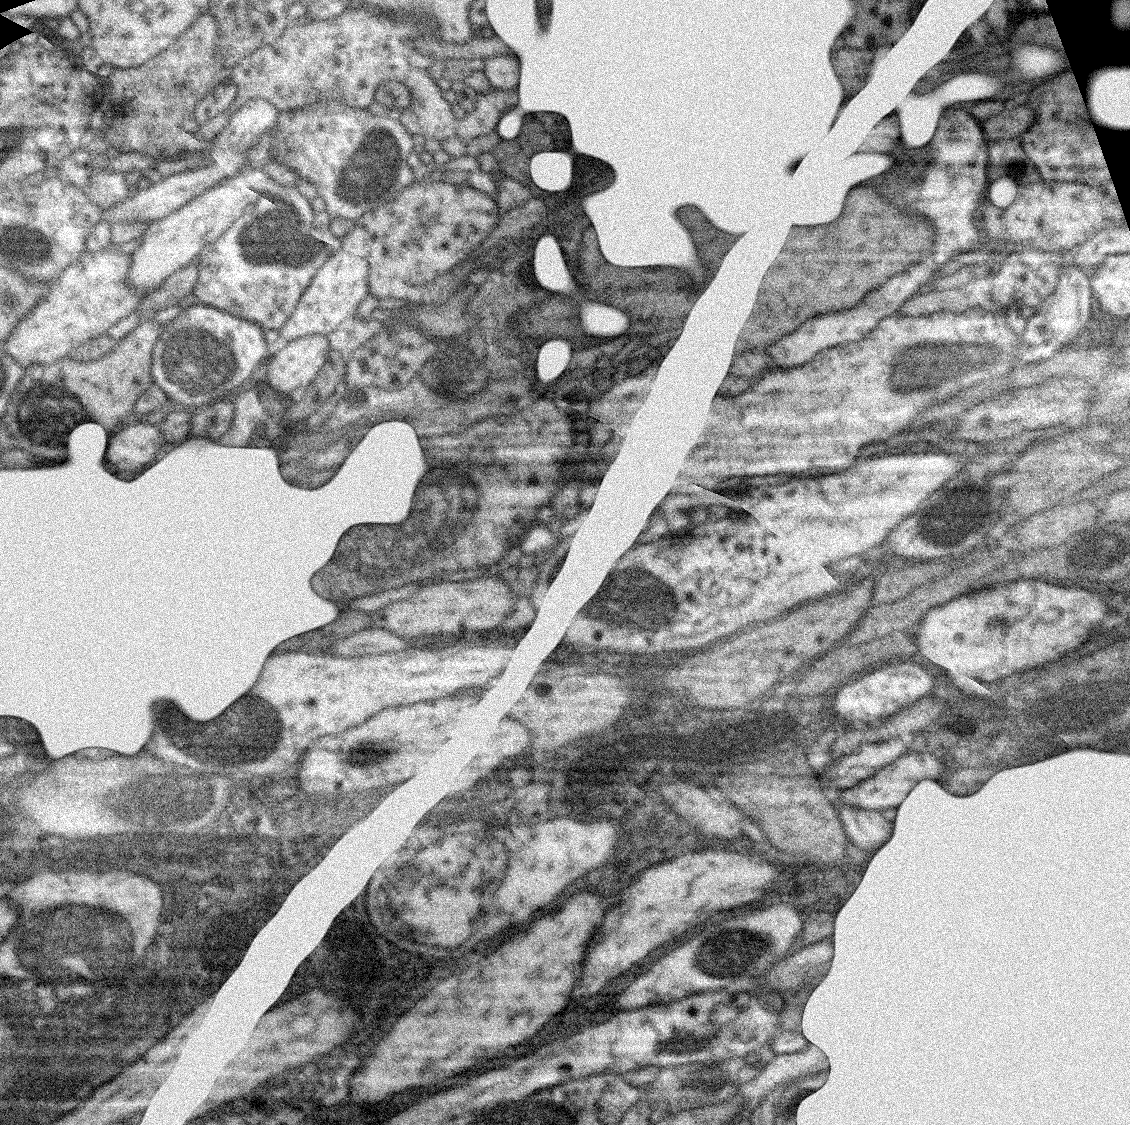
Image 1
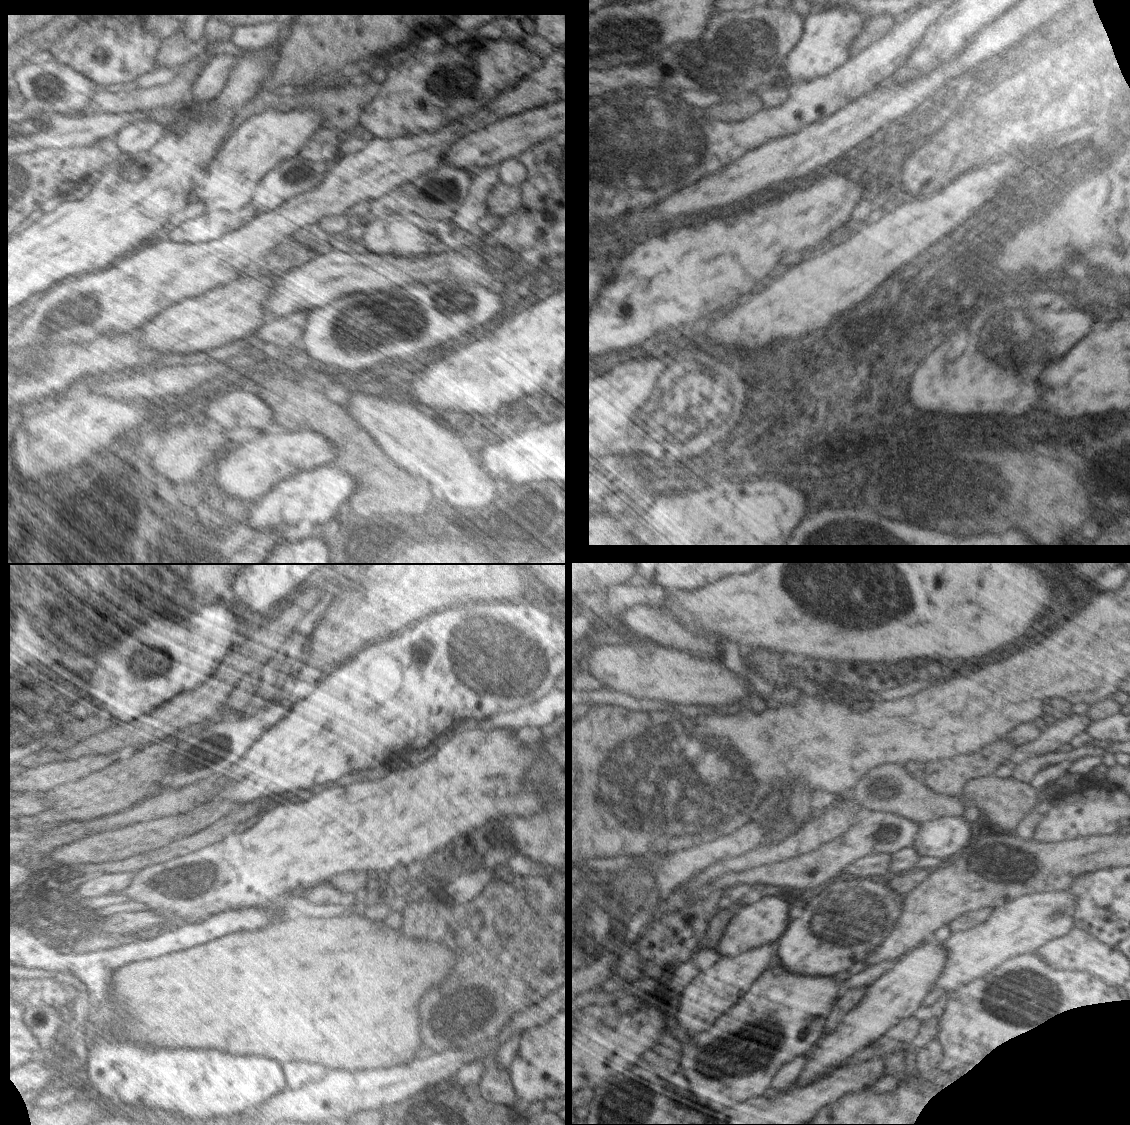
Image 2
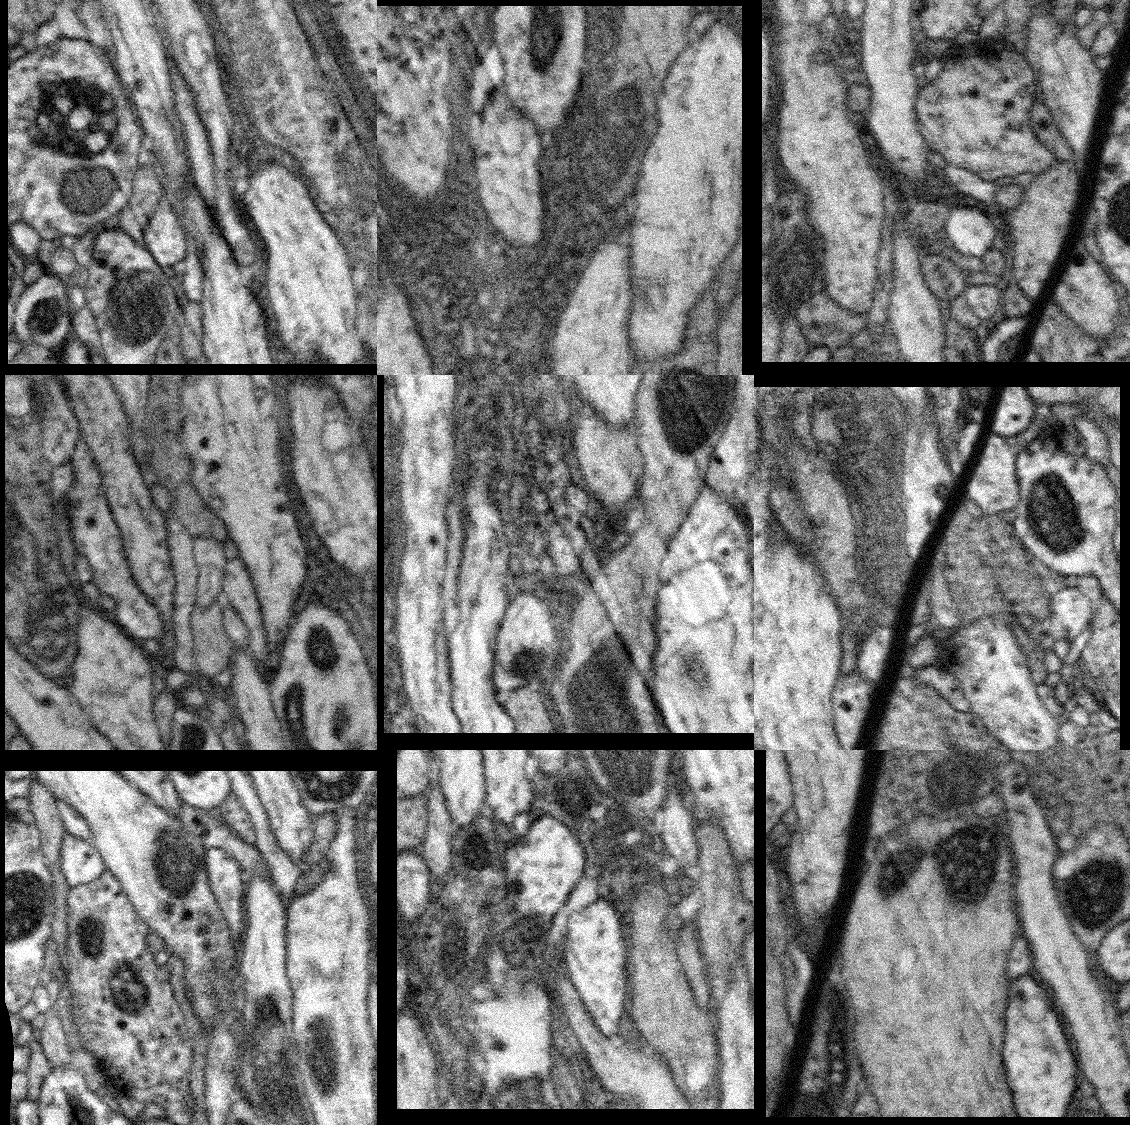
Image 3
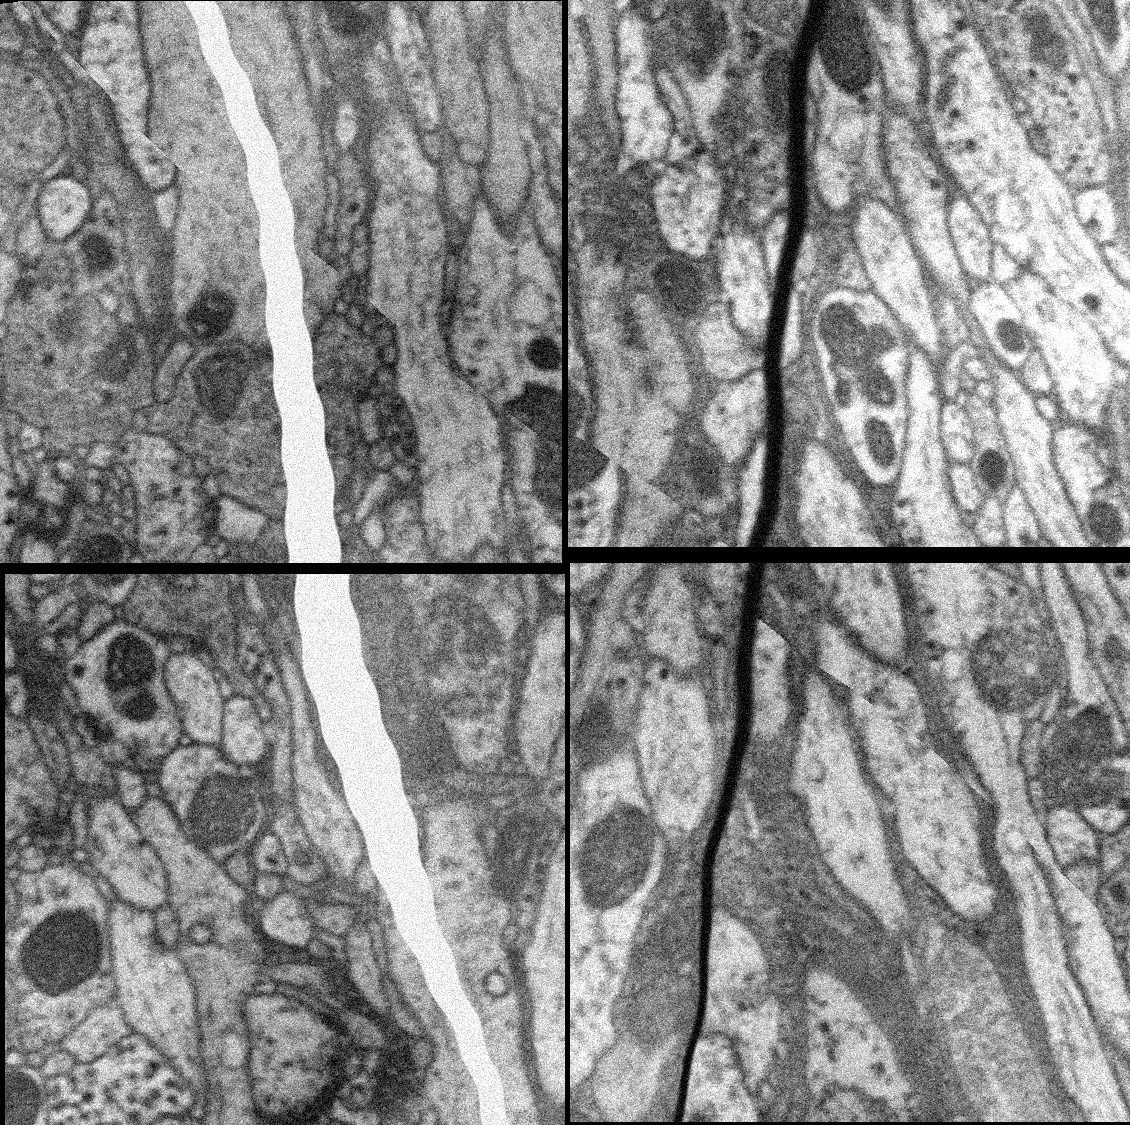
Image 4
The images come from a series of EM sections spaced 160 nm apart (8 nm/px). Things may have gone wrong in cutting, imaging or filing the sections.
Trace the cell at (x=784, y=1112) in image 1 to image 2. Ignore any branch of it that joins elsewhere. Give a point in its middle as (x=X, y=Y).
(x=296, y=176)

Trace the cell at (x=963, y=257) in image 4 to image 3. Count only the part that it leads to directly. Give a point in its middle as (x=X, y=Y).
(x=226, y=877)

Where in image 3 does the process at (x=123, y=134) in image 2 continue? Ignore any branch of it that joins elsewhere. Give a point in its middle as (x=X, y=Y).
(x=82, y=862)

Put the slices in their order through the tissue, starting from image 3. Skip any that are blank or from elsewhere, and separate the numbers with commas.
3, 4, 2, 1

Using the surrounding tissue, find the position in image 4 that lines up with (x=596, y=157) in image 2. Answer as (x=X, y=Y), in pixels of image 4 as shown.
(x=1000, y=625)

